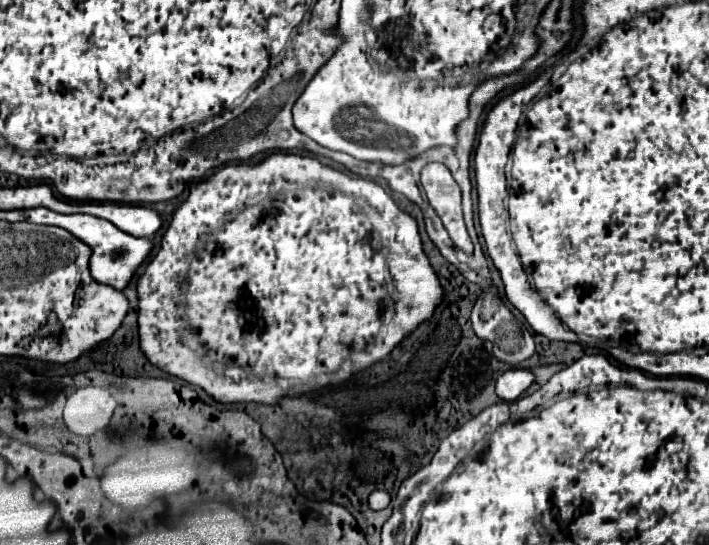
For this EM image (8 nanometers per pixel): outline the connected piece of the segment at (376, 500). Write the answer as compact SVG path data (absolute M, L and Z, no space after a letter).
M373 490L369 496L369 506L373 510L383 510L389 506L389 502L391 502L391 494L387 490Z

